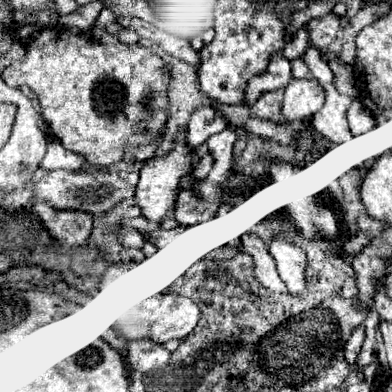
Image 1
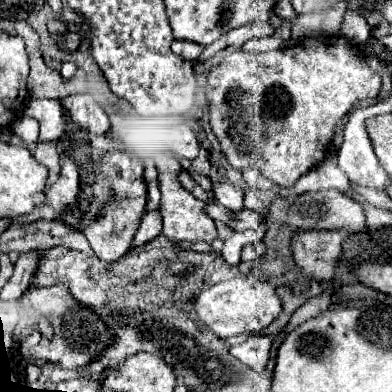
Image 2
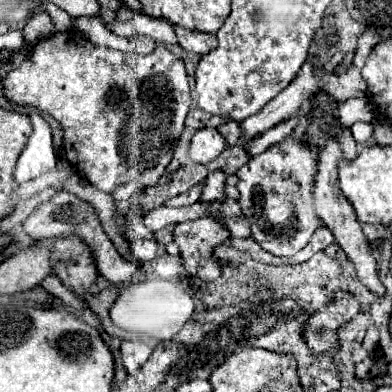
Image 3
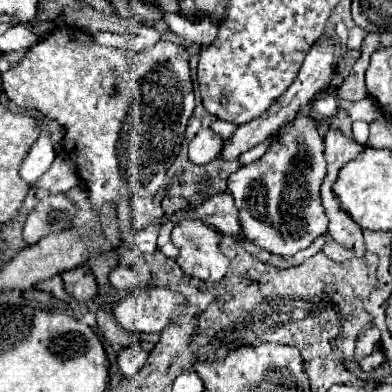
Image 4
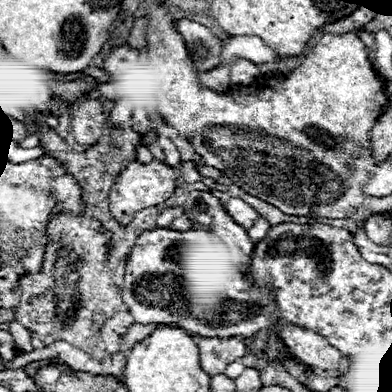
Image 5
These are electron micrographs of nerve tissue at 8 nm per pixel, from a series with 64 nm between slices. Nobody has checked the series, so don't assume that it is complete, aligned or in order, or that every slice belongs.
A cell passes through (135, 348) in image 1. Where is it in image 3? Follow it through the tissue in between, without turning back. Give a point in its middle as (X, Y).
(134, 354)

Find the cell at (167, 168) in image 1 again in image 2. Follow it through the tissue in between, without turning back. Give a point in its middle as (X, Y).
(226, 195)

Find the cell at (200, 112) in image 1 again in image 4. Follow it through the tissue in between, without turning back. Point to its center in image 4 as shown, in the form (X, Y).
(205, 147)

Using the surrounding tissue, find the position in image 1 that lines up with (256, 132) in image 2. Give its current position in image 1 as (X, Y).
(130, 122)

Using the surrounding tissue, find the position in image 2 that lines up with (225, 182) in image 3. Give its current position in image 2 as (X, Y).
(166, 182)

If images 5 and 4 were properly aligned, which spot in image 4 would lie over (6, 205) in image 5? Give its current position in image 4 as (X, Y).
(240, 381)

